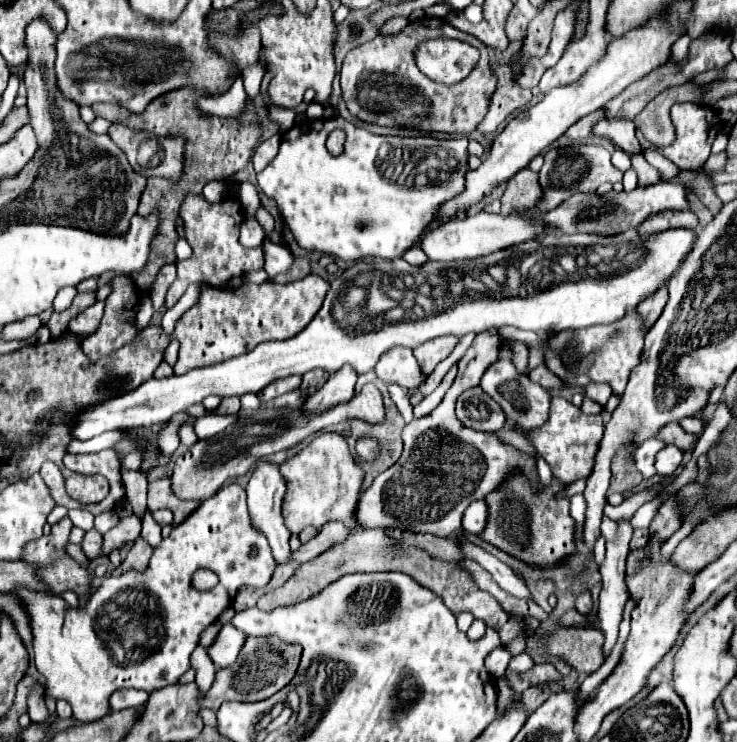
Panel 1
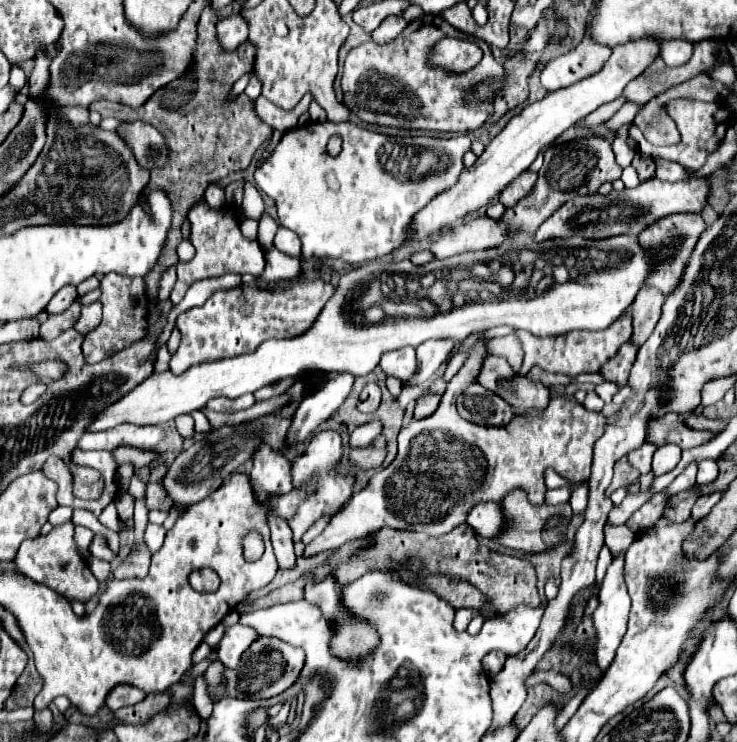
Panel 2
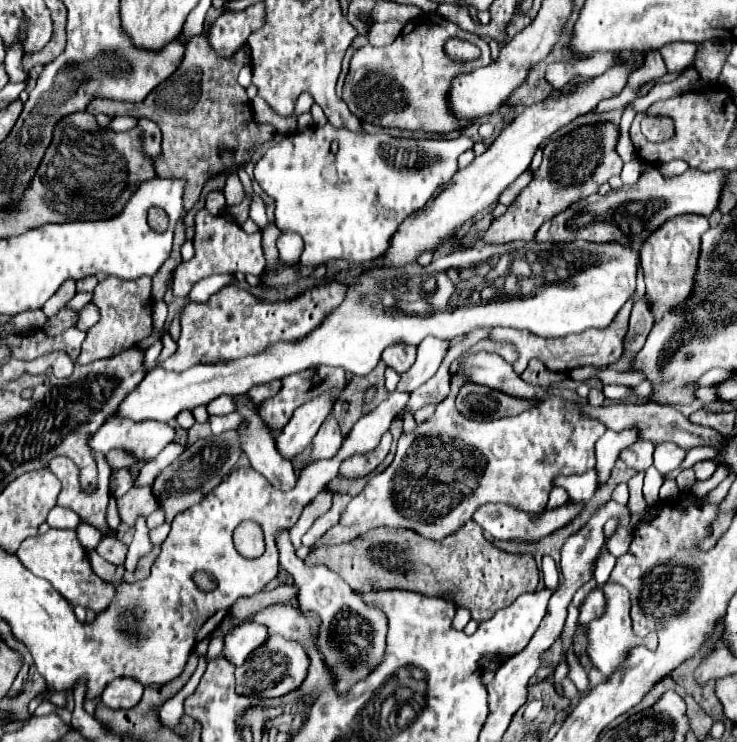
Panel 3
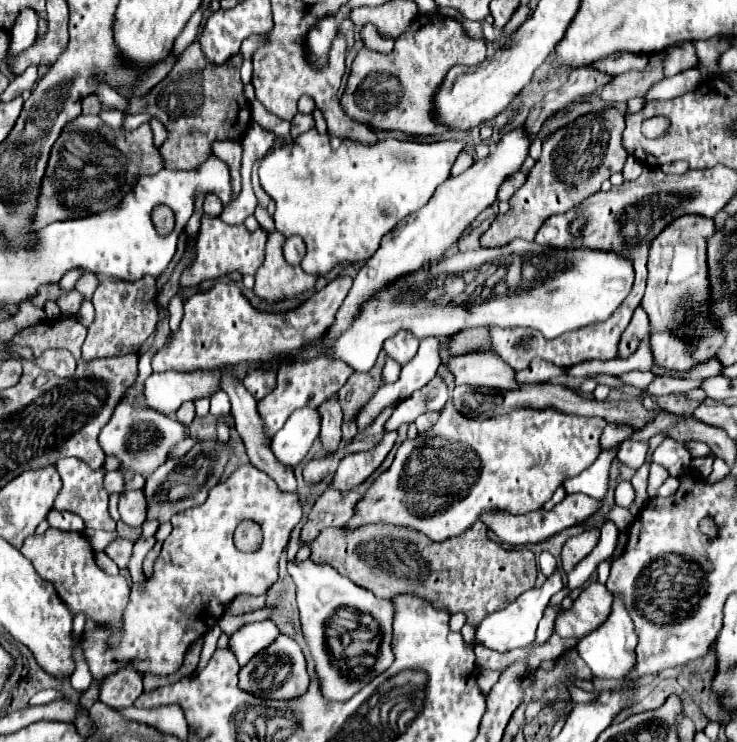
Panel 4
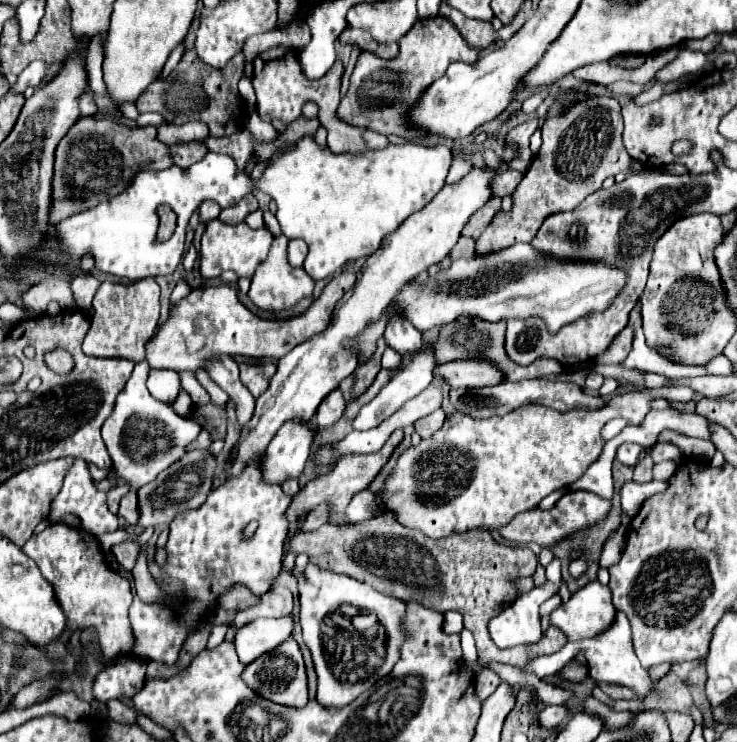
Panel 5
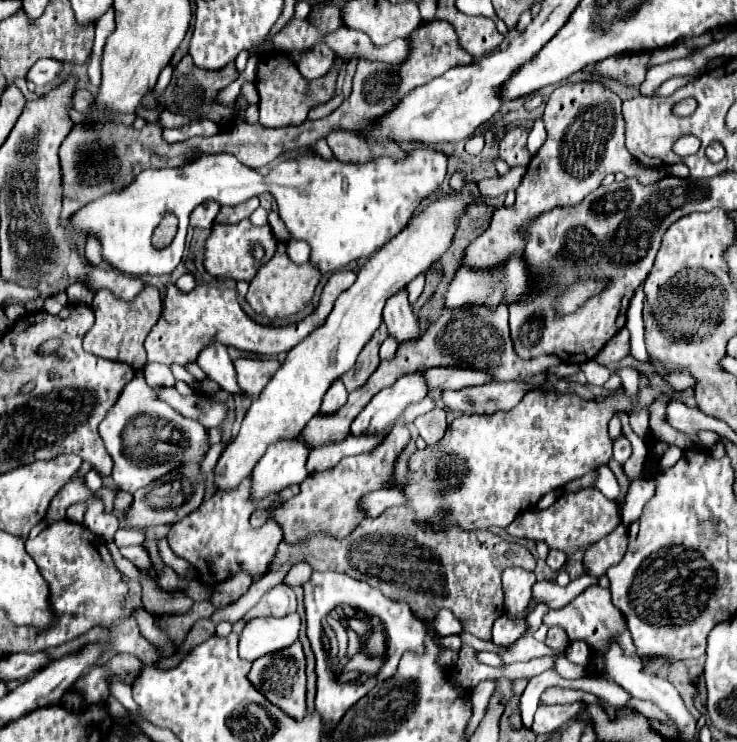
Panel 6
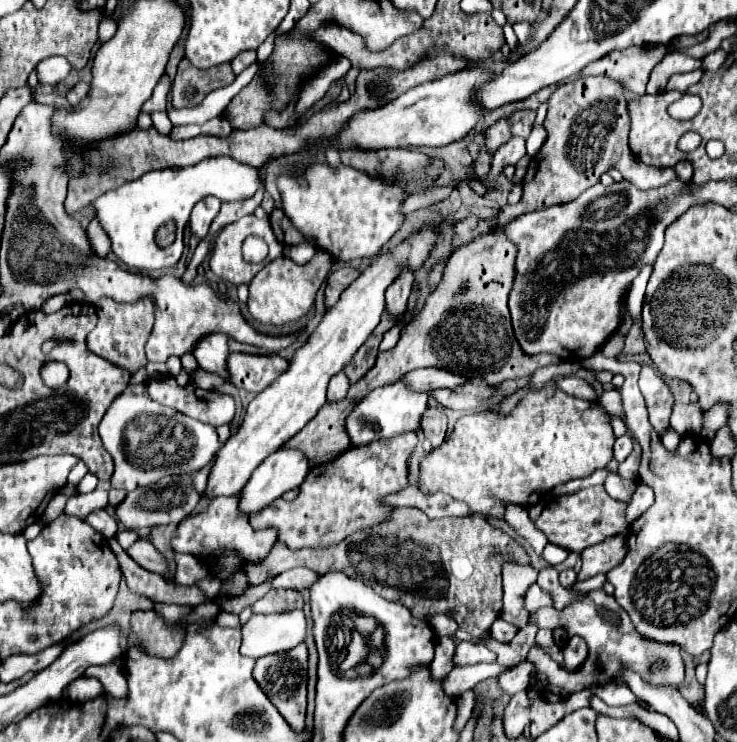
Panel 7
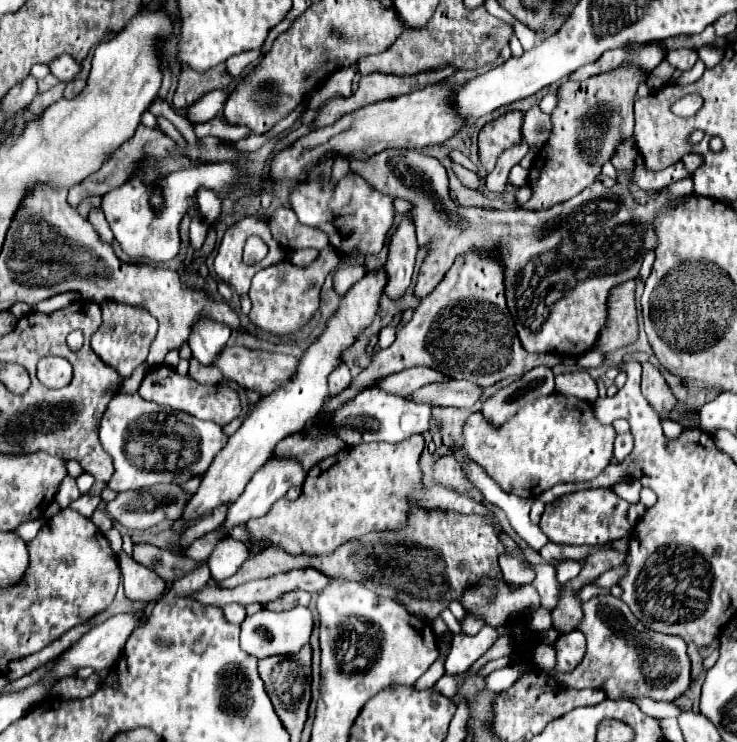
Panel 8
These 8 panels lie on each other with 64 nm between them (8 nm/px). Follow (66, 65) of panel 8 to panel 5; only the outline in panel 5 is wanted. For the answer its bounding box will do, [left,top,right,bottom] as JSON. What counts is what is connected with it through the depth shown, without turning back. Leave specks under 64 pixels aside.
[10,60,48,94]

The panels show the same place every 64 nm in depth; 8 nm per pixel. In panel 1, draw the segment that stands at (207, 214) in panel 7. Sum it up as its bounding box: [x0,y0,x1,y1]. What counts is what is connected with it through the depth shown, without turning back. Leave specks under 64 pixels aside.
[204,180,226,202]

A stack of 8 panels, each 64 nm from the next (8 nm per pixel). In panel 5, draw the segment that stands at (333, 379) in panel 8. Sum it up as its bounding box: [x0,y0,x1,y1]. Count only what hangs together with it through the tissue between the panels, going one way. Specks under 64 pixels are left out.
[314,390,346,430]

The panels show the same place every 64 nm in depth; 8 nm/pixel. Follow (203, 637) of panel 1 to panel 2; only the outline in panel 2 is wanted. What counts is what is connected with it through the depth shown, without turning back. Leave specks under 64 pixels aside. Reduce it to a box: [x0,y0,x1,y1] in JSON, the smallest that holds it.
[204,624,224,648]

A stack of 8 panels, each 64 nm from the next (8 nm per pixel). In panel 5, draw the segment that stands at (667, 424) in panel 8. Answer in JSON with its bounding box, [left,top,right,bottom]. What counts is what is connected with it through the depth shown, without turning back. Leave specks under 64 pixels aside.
[654,462,676,482]

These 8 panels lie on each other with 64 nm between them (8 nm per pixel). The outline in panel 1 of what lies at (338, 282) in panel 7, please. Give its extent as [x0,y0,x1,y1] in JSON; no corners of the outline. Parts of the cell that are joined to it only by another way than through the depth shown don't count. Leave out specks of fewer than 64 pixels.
[174,274,328,374]

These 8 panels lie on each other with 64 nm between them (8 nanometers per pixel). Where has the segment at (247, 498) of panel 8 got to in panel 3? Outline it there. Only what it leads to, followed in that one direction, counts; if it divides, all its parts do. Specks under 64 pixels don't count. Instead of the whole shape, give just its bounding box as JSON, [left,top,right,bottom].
[276,388,342,460]

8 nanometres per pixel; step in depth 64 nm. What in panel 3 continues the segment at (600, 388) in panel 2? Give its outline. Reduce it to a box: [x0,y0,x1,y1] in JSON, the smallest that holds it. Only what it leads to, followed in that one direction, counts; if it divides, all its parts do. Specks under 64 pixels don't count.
[602,384,630,402]

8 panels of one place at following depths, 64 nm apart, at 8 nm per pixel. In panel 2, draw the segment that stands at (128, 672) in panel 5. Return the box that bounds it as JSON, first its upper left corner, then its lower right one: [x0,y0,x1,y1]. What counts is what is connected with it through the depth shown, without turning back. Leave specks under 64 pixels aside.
[106,684,146,712]

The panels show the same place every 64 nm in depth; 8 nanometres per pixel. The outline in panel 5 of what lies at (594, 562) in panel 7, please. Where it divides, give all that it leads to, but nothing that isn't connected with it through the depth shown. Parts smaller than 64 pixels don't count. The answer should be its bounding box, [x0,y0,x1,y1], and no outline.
[600,526,626,568]

